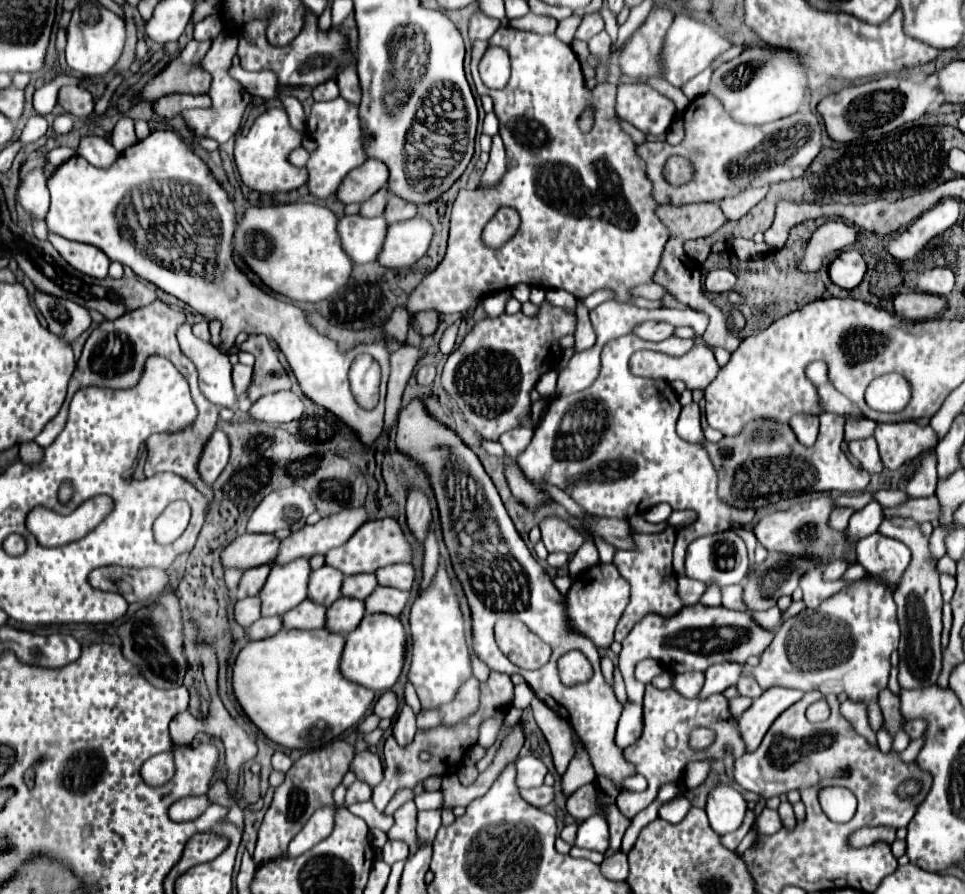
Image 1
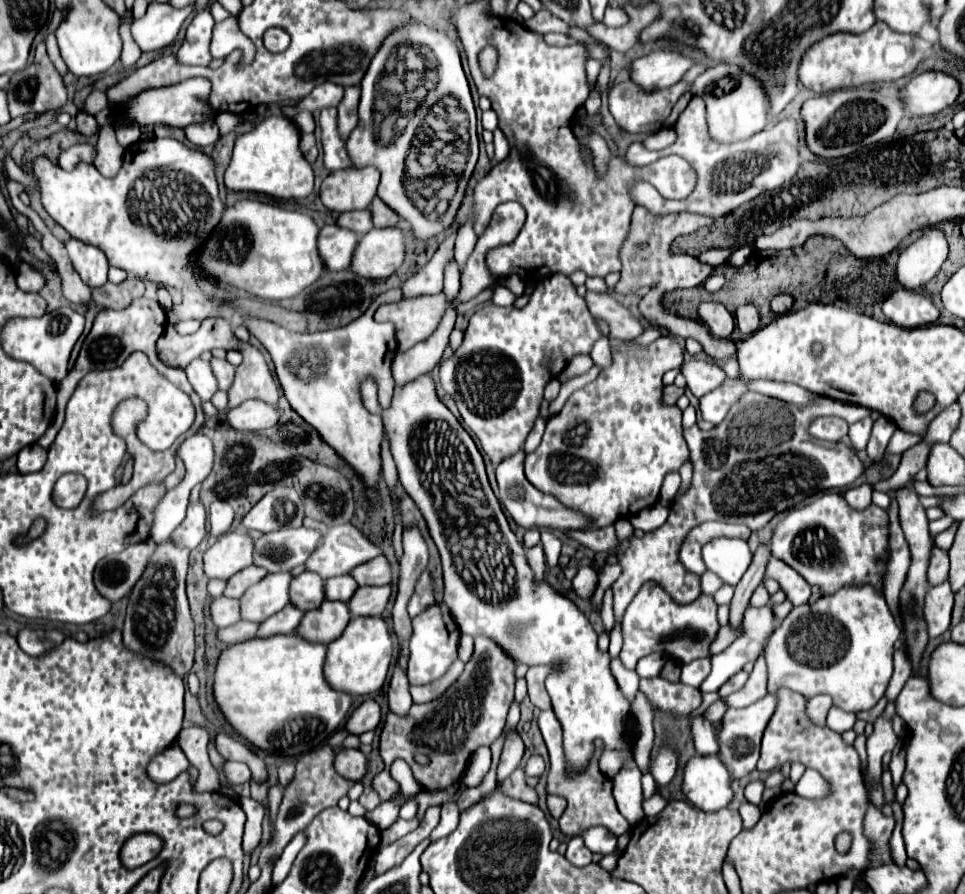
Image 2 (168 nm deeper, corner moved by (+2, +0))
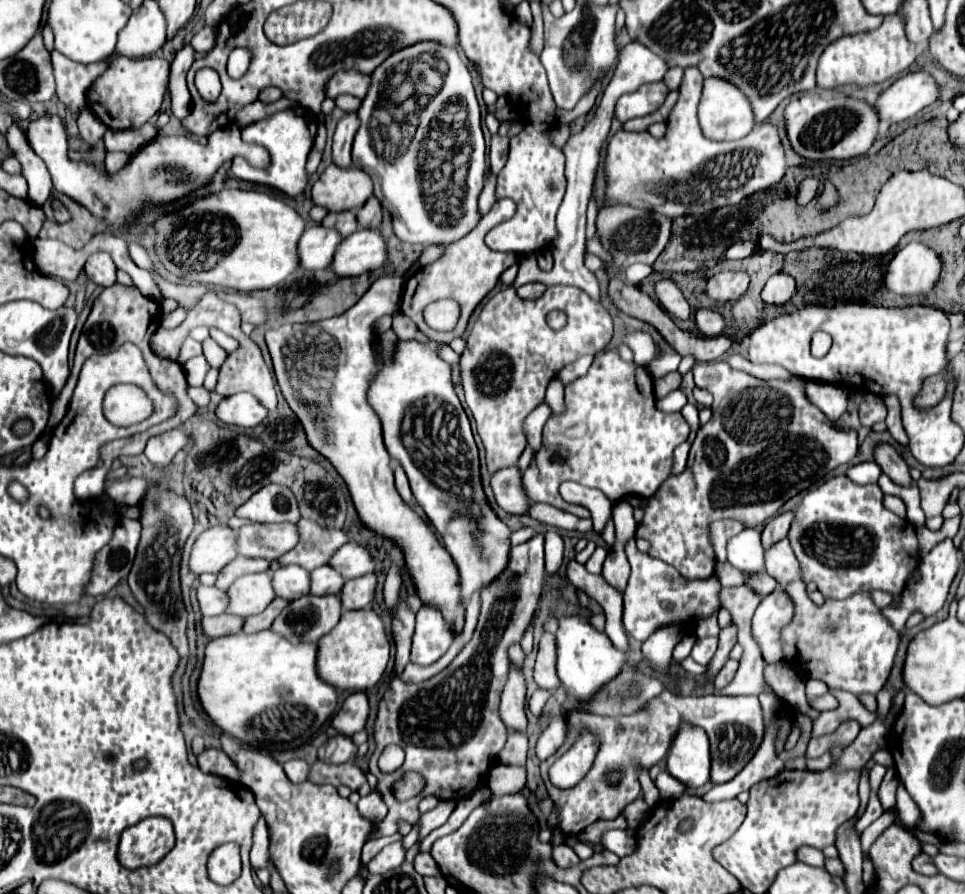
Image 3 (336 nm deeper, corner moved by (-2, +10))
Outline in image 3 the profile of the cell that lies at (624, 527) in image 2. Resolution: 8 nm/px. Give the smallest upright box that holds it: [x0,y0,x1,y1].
[623,538,721,642]

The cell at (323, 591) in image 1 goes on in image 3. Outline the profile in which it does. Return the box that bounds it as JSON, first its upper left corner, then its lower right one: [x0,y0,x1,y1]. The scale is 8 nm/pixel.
[273,566,311,602]

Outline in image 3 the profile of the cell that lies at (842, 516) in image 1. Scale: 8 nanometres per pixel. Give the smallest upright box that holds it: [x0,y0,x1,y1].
[847,462,881,486]

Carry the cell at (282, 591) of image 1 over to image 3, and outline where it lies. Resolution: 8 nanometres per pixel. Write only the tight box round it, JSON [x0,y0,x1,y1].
[227,572,275,616]

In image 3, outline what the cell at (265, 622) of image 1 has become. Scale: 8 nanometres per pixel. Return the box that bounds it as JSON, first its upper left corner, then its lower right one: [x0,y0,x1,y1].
[203,614,245,638]

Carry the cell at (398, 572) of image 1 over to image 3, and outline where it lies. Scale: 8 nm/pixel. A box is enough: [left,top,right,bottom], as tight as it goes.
[329,542,375,578]

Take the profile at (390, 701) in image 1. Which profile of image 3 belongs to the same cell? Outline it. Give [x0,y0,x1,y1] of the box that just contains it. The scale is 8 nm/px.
[331,692,369,736]

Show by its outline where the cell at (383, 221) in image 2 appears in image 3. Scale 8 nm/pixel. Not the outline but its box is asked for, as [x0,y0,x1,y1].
[357,196,383,228]

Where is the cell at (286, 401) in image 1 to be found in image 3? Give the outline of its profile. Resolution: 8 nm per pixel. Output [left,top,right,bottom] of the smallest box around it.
[217,392,267,428]

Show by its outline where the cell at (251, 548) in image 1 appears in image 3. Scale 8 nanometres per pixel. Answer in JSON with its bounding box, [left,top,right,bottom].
[191,526,239,574]

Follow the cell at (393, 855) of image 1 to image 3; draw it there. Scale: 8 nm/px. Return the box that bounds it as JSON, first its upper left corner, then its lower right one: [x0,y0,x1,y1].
[367,842,405,874]

